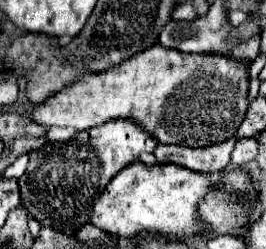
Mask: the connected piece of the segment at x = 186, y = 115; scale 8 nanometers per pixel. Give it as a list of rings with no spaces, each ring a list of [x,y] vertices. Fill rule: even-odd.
[[[152,45],[146,51],[126,59],[118,67],[112,67],[106,73],[84,75],[72,87],[56,93],[46,99],[42,105],[30,105],[24,101],[24,107],[18,111],[26,113],[34,121],[44,127],[74,127],[78,131],[100,127],[108,121],[128,119],[134,121],[142,131],[146,131],[152,139],[164,145],[184,145],[184,147],[210,147],[218,145],[226,139],[232,139],[248,111],[248,63],[236,61],[232,57],[208,55],[208,53],[184,53],[178,49],[168,49],[160,45]]]

